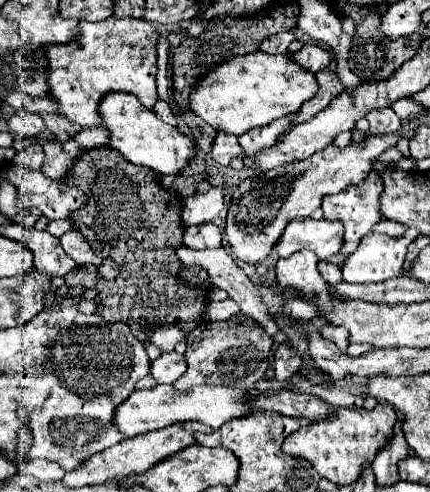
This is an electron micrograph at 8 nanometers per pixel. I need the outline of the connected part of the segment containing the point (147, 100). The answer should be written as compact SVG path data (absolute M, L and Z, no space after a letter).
M109 16L103 22L85 22L85 20L79 22L79 34L73 42L47 46L47 62L49 62L47 86L49 86L49 98L57 102L57 112L79 126L101 126L97 104L107 92L135 94L143 106L153 108L157 100L157 86L155 86L157 38L159 32L143 18Z

